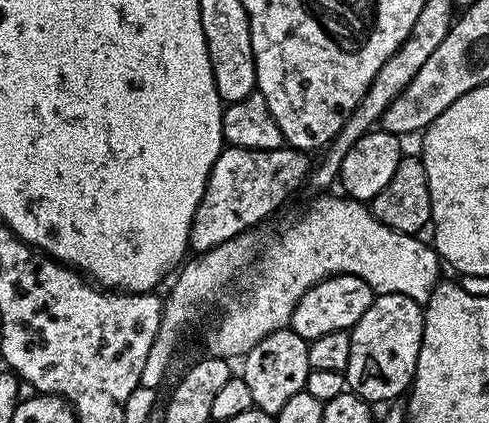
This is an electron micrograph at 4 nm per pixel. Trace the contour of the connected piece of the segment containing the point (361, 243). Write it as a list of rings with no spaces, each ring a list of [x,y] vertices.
[[[332,194],[317,195],[320,197],[297,218],[296,224],[282,229],[265,248],[263,238],[249,230],[209,252],[193,255],[193,260],[189,259],[179,269],[180,277],[173,282],[168,300],[166,296],[163,301],[164,316],[142,370],[141,388],[161,387],[184,327],[195,318],[196,311],[203,304],[210,303],[252,263],[252,269],[244,276],[244,284],[252,296],[232,296],[225,302],[224,308],[228,312],[222,313],[220,321],[208,332],[207,351],[211,355],[242,358],[254,350],[262,338],[279,328],[289,327],[294,306],[298,306],[302,294],[328,276],[357,276],[365,280],[376,294],[406,294],[406,298],[421,302],[432,297],[441,279],[442,261],[431,243],[423,244],[419,235],[386,226],[359,200],[328,195]]]

